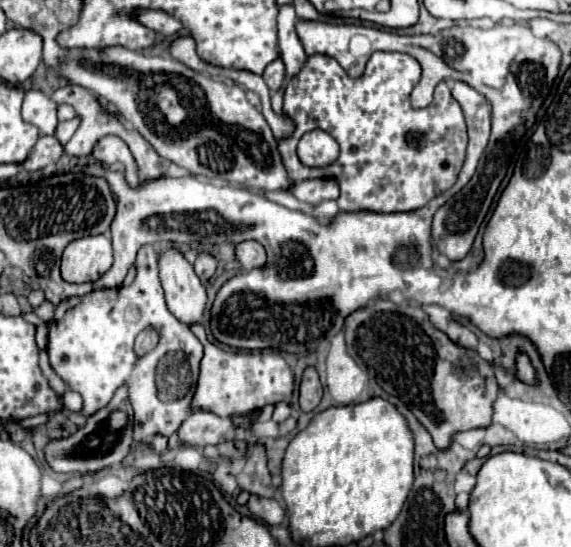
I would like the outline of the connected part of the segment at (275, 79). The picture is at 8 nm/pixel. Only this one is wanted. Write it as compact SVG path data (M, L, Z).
M277 58L277 60L274 60L265 68L263 80L267 82L267 86L271 90L279 90L281 86L285 85L285 66L282 58Z

